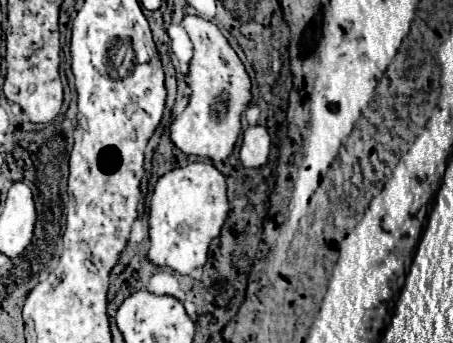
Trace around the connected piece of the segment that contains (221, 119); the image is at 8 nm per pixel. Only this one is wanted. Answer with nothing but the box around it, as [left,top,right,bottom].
[171,16,251,162]

